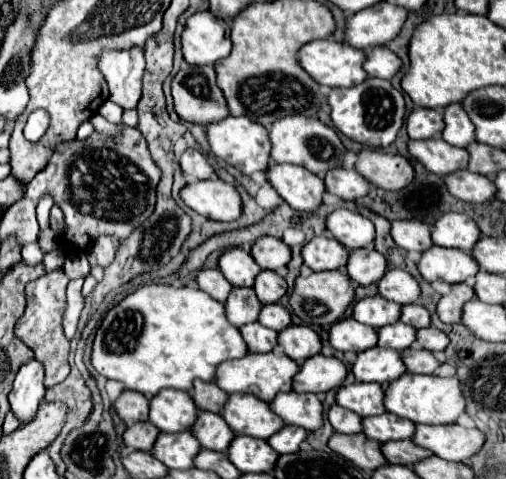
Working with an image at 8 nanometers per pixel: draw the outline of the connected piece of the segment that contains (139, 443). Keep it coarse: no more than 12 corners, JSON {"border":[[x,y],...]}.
{"border":[[138,421],[122,439],[132,449],[150,451],[160,433],[150,421]]}

